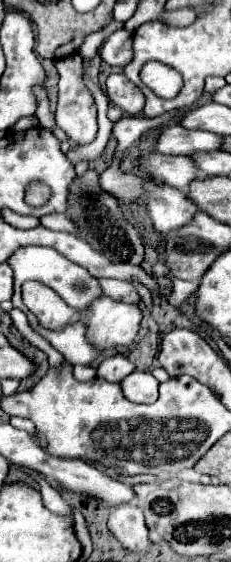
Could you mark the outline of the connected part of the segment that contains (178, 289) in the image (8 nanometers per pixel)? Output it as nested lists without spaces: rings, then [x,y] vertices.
[[[173,280],[173,292],[167,298],[171,306],[179,308],[183,300],[187,300],[189,296],[197,296],[197,284],[195,282],[185,282],[185,280]]]

